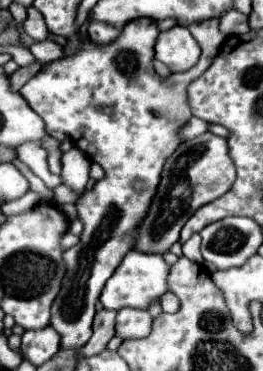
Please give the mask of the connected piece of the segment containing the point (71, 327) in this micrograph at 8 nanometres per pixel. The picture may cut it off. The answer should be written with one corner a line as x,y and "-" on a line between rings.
219,18
215,20
201,20
199,24
191,24
191,30
195,30
195,40
201,46
201,58
199,62
189,68
185,74
173,74
169,78
161,78
153,70
153,46
159,36
159,28
155,20
133,20
123,28
121,36
113,40
107,46
95,46
89,40
81,42
81,48
75,56
65,60
49,62
49,66
33,76
23,88
21,96
29,102
29,106
43,118
47,124
47,132
61,130
67,136
71,136
73,144
83,150
93,162
101,164
105,176
95,182
91,190
79,196
75,202
77,206
77,218
83,222
81,240
77,246
63,252
63,260
67,266
63,286
51,306
51,326
61,336
61,348
79,352
83,344
91,338
91,322
95,316
95,302
105,286
105,282
111,278
115,268
121,264
123,256
131,250
135,228
145,218
147,208
151,204
151,198
157,190
159,176
163,170
165,160
173,154
173,150
179,146
177,130
191,118
191,110
187,106
187,84
195,78
199,78
211,64
211,60
217,56
225,36
219,30

